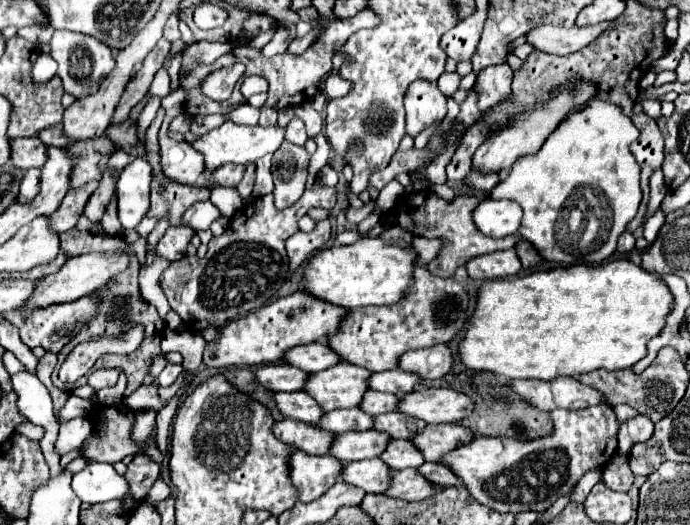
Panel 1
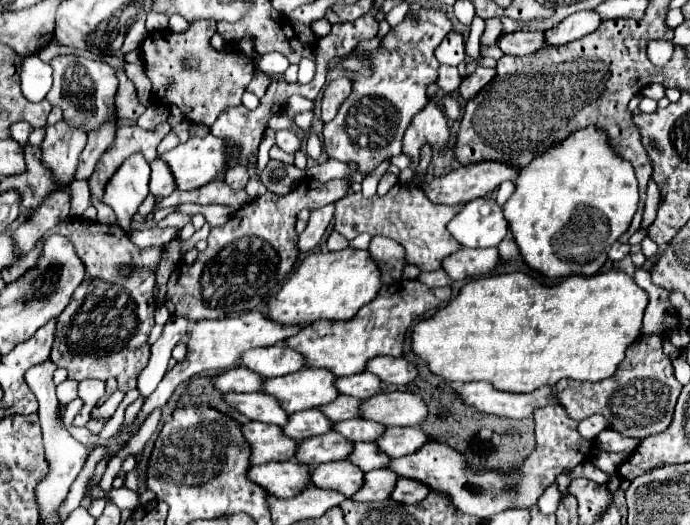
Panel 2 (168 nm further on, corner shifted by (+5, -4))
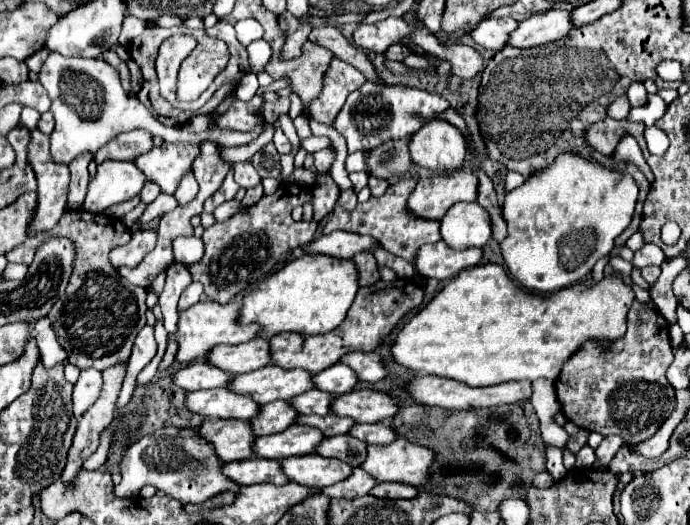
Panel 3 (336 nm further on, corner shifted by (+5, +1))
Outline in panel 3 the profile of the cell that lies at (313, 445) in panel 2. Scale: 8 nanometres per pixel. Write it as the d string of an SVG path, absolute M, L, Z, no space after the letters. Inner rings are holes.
M291 425L281 433L257 437L253 443L253 453L263 459L273 459L279 461L283 457L293 457L301 455L305 451L315 451L315 445L323 441L323 433L319 429L311 429L307 425ZM273 453L273 455L269 455Z

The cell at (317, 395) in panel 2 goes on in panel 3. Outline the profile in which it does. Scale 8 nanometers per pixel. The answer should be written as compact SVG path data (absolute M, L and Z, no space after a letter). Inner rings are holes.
M265 365L257 371L233 375L233 379L227 383L227 387L233 393L249 395L249 397L269 397L269 399L253 399L259 405L267 401L291 401L295 395L305 393L313 389L311 385L311 373L301 369L279 369L275 365Z

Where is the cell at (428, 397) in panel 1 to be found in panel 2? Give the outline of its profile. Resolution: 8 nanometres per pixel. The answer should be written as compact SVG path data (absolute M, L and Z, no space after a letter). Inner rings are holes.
M385 392L363 402L361 416L385 426L419 426L429 414L425 400L411 392Z

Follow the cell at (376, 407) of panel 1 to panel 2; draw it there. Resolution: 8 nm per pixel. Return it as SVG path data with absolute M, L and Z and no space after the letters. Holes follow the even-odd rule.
M339 396L333 406L323 406L319 408L323 414L327 414L333 422L339 422L339 420L351 420L351 418L357 418L359 416L359 410L361 410L361 402L357 398L351 398L351 396Z

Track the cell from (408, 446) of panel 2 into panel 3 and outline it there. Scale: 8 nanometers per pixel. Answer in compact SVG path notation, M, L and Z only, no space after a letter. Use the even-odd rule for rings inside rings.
M355 423L349 431L349 435L365 441L365 443L379 443L387 445L387 441L395 441L397 435L391 433L391 427L387 423L373 423L373 425L359 425Z

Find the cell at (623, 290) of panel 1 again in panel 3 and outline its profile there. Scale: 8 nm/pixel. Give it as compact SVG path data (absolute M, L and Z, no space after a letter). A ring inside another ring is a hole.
M477 265L463 269L403 325L395 343L391 345L391 355L399 365L411 371L455 379L469 387L487 387L497 385L499 381L517 379L555 381L563 363L571 357L571 353L575 353L575 349L579 349L583 341L597 339L607 345L607 341L623 337L627 329L625 317L633 299L635 295L631 287L617 275L605 277L601 283L587 279L549 295L535 295L517 287L501 265Z

